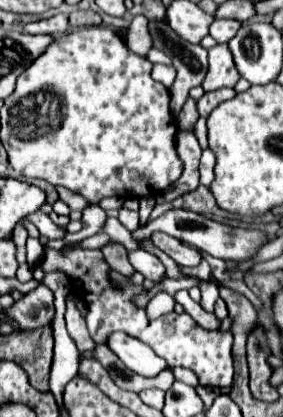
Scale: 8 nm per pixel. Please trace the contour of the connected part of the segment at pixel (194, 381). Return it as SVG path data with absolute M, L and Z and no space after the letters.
M176 367L176 369L172 369L172 371L174 371L174 377L176 377L178 381L182 381L182 383L186 383L186 385L192 385L192 387L198 385L198 377L196 377L192 371L182 369L182 367Z

